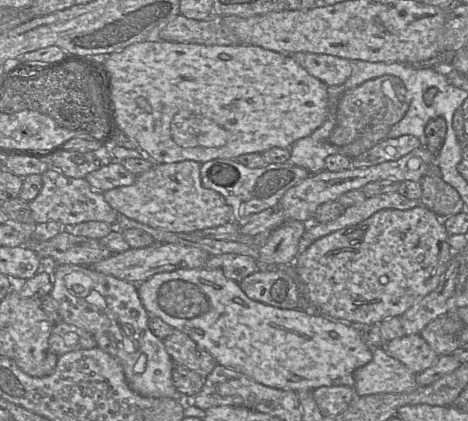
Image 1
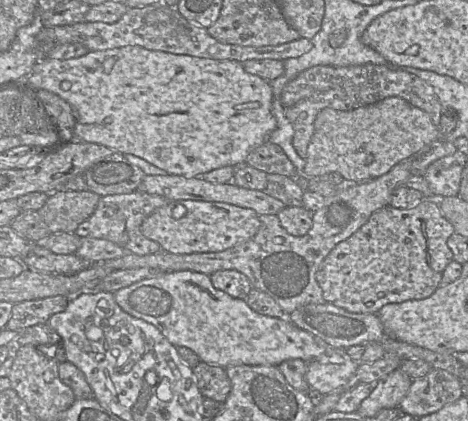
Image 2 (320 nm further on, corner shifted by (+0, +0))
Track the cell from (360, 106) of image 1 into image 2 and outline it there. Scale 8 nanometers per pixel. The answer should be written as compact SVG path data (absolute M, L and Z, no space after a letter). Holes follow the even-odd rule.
M376 64L348 67L314 66L302 71L285 85L281 93L284 114L294 129L292 143L295 151L306 160L308 145L314 132L314 121L321 110L331 108L351 111L388 97L404 99L412 106L426 112L433 124L439 127L443 108L433 88L413 74Z

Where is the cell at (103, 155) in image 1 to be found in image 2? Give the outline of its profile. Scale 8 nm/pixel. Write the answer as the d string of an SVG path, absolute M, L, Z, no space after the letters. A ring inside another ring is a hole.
M113 153L92 164L83 176L89 191L103 197L137 191L145 174L122 155Z

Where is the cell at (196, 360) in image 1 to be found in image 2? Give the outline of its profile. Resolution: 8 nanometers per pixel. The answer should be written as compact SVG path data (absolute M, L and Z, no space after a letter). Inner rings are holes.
M200 361L192 371L204 398L225 402L231 391L231 382L223 367Z

